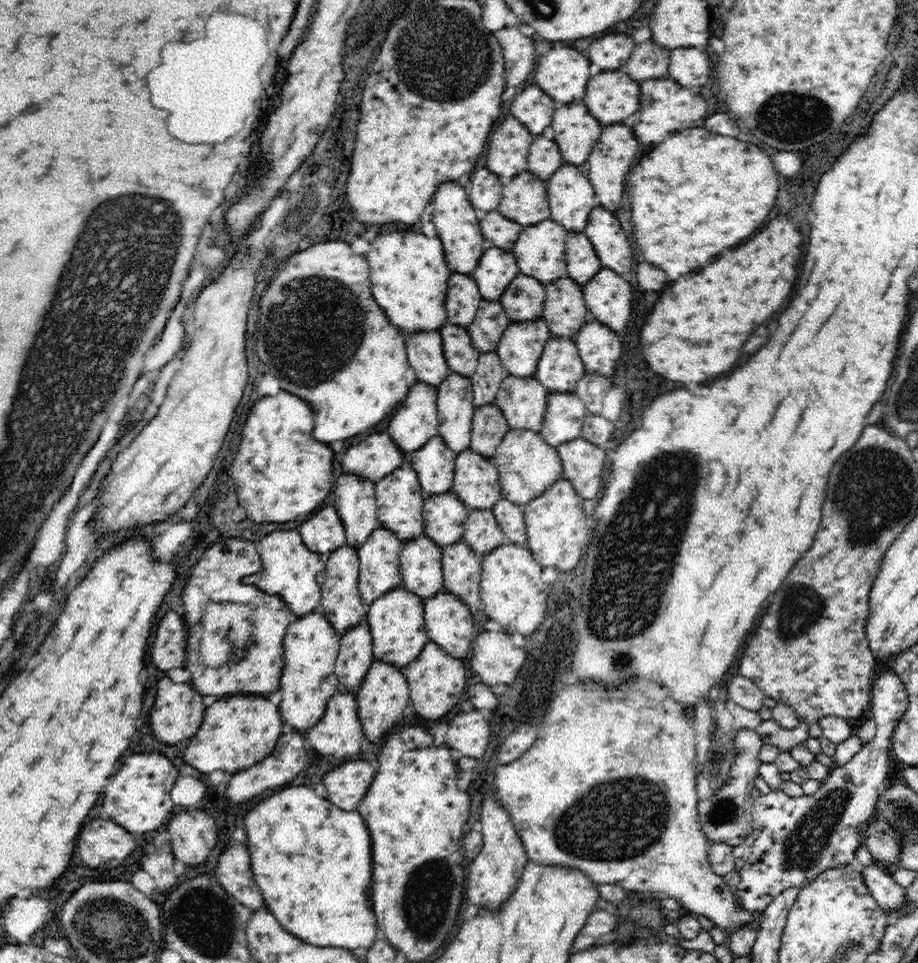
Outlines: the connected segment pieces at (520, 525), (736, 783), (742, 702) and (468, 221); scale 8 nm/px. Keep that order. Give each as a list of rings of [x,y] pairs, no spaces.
[[[500,499],[492,511],[504,531],[506,542],[526,546],[528,537],[523,507],[508,499]]]
[[[739,728],[734,735],[731,749],[733,759],[728,771],[728,780],[718,790],[713,790],[712,795],[706,800],[698,802],[698,817],[704,836],[714,844],[726,844],[730,847],[742,845],[751,833],[753,824],[752,790],[755,788],[756,777],[763,763],[760,759],[760,750],[763,745],[762,737],[756,729]]]
[[[742,675],[734,676],[729,680],[724,690],[724,698],[754,712],[758,712],[764,706],[765,697],[761,688],[752,679]]]
[[[444,181],[438,185],[431,202],[434,203],[432,221],[435,224],[438,237],[444,243],[448,268],[451,272],[471,274],[479,263],[483,252],[493,244],[490,239],[484,239],[484,235],[482,235],[479,224],[480,213],[468,199],[468,193],[458,181]]]

